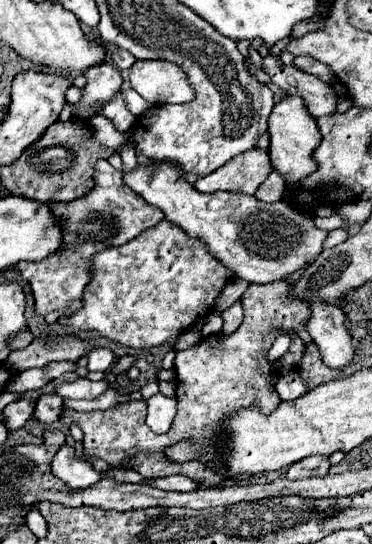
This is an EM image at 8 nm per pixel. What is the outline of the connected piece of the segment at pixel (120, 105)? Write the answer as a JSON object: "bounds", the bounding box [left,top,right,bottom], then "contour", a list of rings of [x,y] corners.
{"bounds":[98,95,136,133],"contour":[[[116,95],[116,99],[112,103],[108,103],[104,109],[100,109],[98,113],[108,117],[120,133],[126,133],[132,127],[132,123],[136,121],[136,117],[126,109],[122,95]]]}

